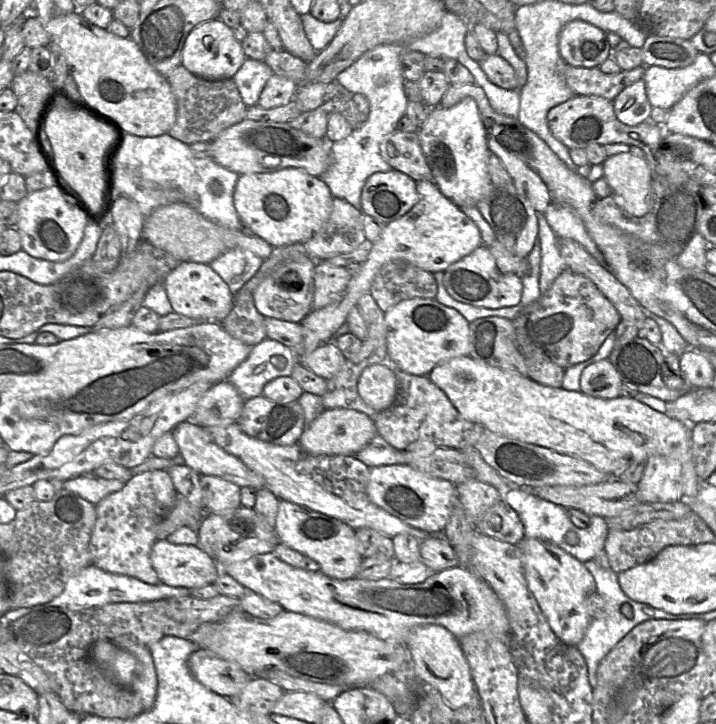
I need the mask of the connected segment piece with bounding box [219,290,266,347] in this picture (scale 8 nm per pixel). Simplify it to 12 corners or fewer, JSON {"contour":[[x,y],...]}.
{"contour":[[239,290],[219,323],[253,347],[266,339],[253,293]]}

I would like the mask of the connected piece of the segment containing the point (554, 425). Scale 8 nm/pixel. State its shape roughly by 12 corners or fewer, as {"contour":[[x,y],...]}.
{"contour":[[470,356],[427,377],[464,419],[614,478],[666,456],[699,491],[691,425]]}

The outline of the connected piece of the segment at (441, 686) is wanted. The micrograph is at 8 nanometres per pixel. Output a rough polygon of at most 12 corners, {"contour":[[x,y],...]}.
{"contour":[[416,627],[405,644],[417,679],[452,708],[480,703],[458,639]]}

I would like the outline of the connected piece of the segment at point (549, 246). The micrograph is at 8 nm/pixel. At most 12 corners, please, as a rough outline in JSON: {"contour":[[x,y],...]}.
{"contour":[[538,213],[543,295],[566,269],[558,236]]}

